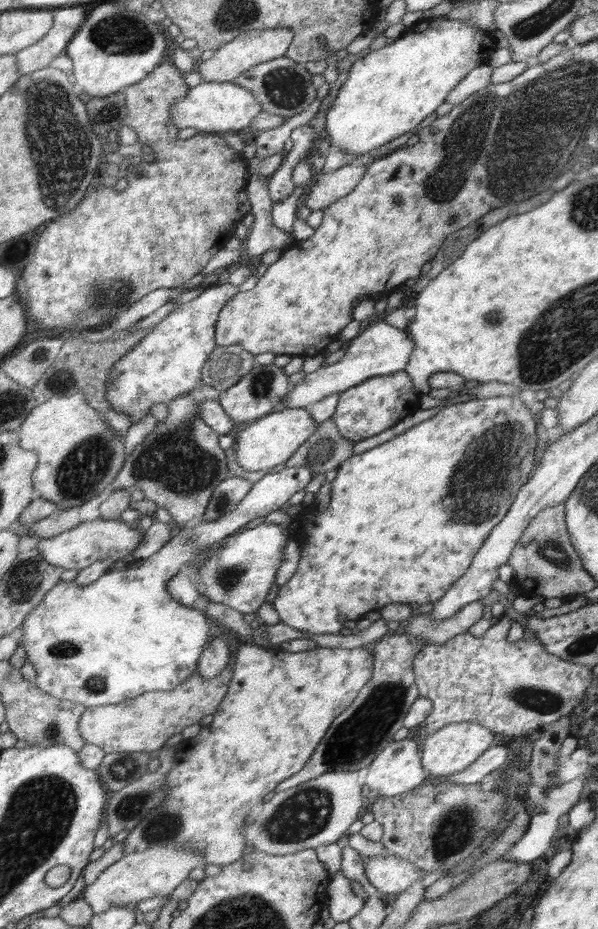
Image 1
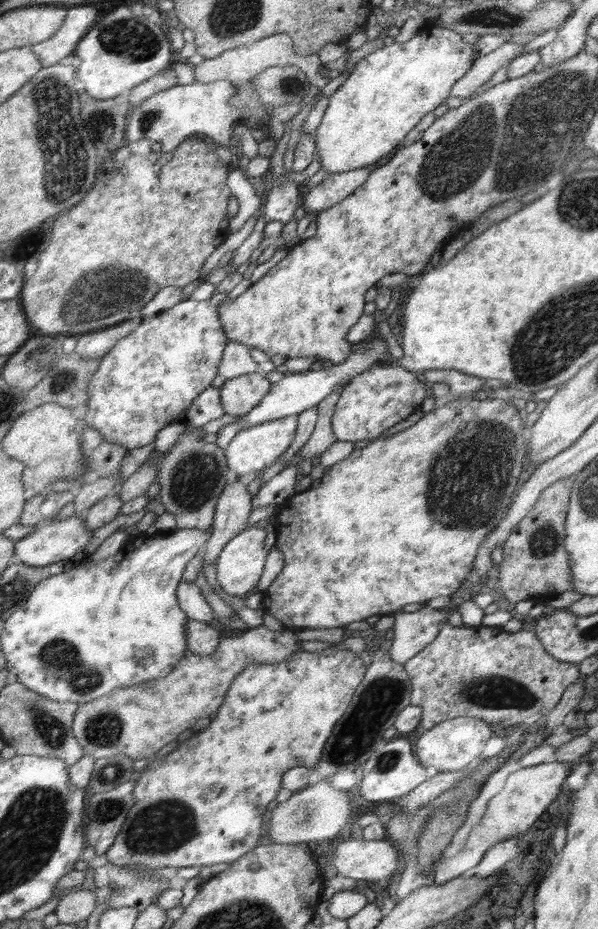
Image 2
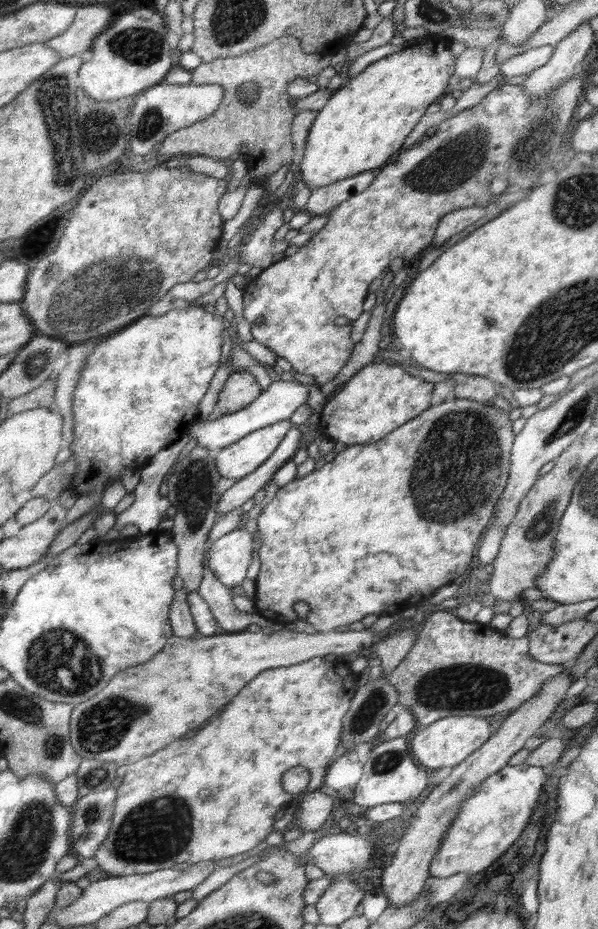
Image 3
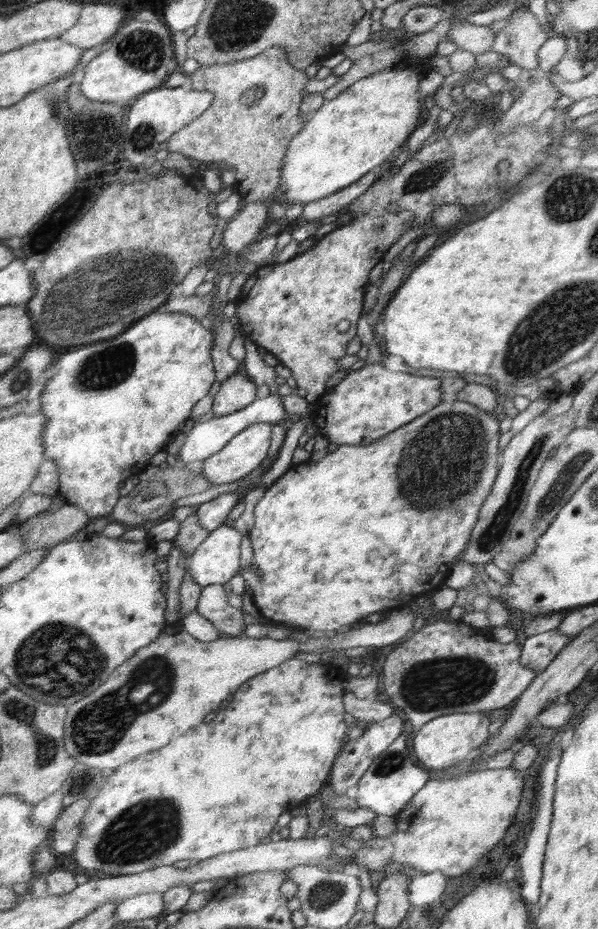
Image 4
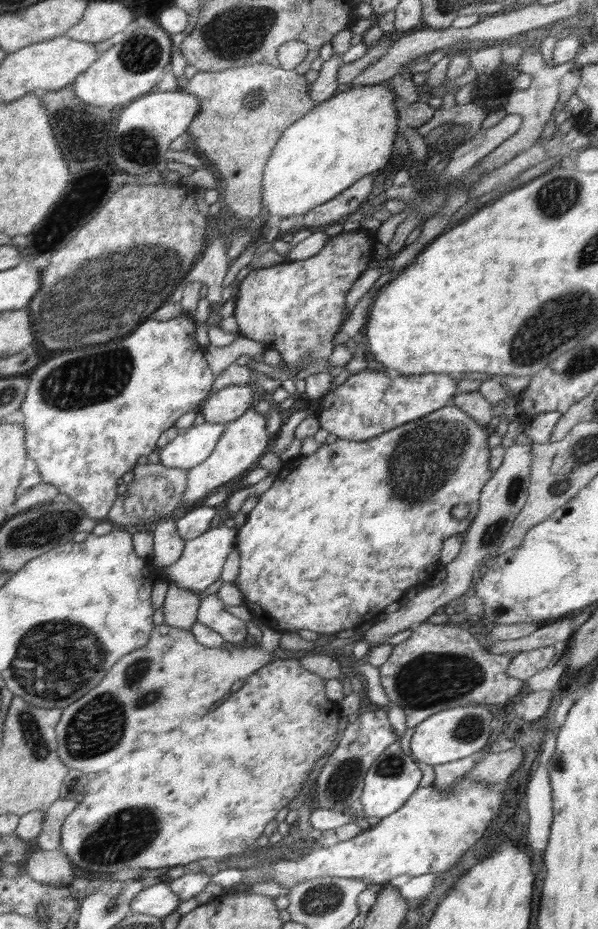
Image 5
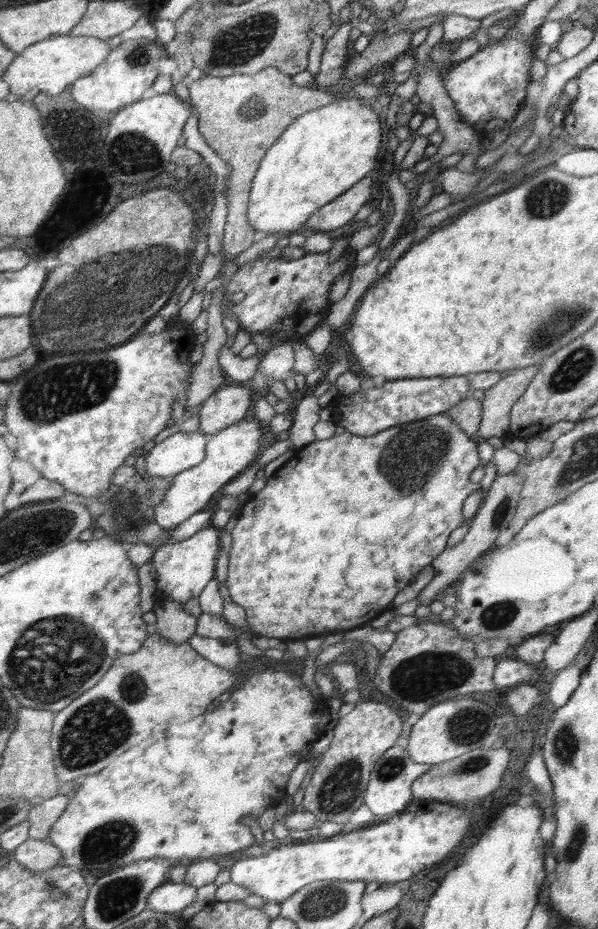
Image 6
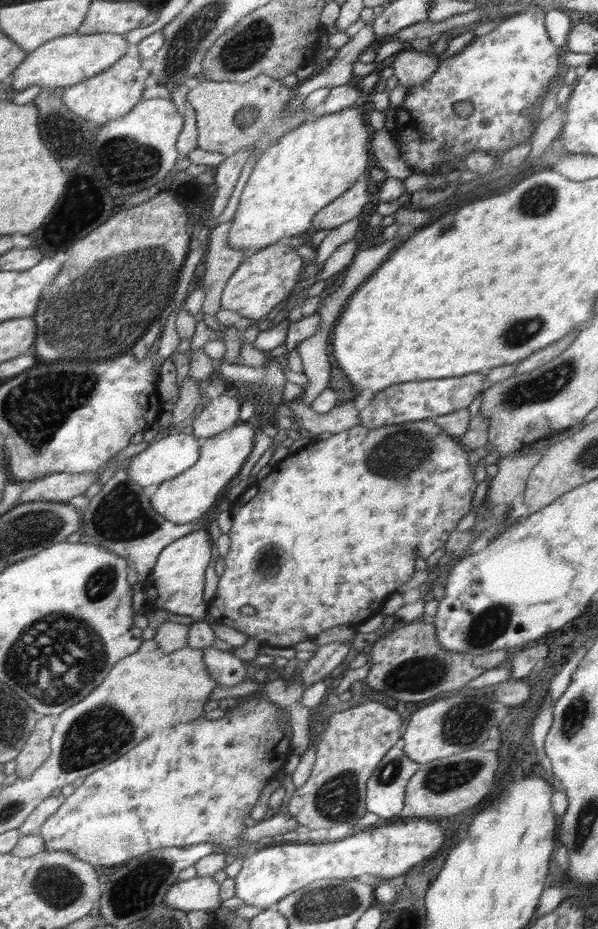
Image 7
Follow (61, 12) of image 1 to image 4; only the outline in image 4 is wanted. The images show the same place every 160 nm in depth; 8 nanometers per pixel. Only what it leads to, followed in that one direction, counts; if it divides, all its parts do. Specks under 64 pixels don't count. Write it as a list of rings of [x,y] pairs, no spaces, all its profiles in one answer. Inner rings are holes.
[[[115,3],[84,4],[79,20],[63,32],[59,39],[88,50],[114,37],[125,22],[125,16],[126,12]]]

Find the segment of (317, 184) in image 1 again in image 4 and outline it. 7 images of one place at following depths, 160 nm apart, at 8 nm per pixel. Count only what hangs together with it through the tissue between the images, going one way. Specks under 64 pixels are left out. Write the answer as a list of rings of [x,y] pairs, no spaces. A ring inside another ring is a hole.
[[[380,167],[372,169],[366,176],[360,178],[354,184],[347,186],[346,189],[339,190],[328,197],[304,205],[304,212],[301,217],[304,218],[305,223],[316,223],[322,220],[322,218],[333,218],[336,210],[352,205],[352,202],[355,202],[362,194],[366,193],[380,176]]]

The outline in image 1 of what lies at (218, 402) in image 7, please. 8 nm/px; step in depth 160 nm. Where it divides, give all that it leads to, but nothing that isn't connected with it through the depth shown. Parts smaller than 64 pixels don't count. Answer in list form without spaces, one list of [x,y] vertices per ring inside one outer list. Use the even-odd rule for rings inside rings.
[[[255,364],[254,368],[242,376],[235,385],[232,385],[228,390],[221,391],[219,403],[226,414],[233,421],[250,423],[259,419],[260,416],[266,417],[266,414],[270,414],[289,393],[288,378],[282,369],[274,364]]]

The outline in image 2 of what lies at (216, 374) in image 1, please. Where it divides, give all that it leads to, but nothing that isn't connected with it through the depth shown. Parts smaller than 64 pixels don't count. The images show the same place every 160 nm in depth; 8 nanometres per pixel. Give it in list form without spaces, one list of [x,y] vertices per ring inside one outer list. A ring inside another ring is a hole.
[[[234,341],[226,345],[224,356],[218,364],[218,376],[222,376],[224,380],[232,380],[243,374],[258,372],[258,363],[252,359],[248,346]]]

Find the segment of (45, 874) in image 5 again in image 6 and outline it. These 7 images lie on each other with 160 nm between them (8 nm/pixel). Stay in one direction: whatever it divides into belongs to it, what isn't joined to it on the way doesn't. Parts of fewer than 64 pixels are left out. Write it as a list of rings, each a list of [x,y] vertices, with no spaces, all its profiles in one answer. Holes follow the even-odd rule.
[[[48,839],[24,841],[12,851],[16,862],[22,863],[28,870],[44,872],[59,865],[63,860],[60,849]]]

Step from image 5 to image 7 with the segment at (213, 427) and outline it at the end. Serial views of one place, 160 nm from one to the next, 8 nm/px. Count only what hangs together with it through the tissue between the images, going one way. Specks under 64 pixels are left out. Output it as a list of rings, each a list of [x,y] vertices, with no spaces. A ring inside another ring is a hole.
[[[170,432],[167,437],[134,455],[123,467],[130,468],[130,472],[127,474],[134,482],[147,487],[178,477],[179,474],[186,472],[196,464],[198,456],[201,456],[201,448],[194,434]]]

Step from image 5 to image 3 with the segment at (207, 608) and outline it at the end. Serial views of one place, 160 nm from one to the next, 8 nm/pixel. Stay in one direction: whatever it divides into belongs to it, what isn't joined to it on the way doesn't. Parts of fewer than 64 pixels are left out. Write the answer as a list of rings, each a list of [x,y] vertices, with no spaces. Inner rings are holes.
[[[203,569],[203,582],[197,592],[209,604],[221,633],[244,631],[251,624],[257,624],[261,628],[271,625],[271,621],[264,616],[240,612],[232,602],[231,590],[218,582],[218,578],[210,572],[210,569]]]

